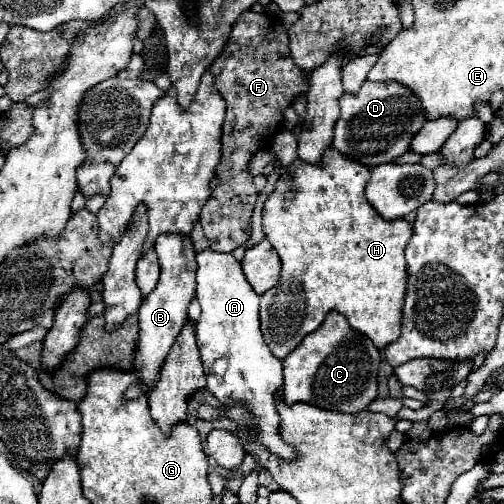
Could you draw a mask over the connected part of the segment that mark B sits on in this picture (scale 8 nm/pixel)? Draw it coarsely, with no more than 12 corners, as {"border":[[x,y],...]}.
{"border":[[157,237],[161,279],[139,307],[137,365],[151,389],[195,297],[195,249]]}

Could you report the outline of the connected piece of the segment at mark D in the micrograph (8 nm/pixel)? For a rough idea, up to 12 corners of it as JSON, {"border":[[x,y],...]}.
{"border":[[397,81],[343,93],[333,147],[367,167],[409,153],[427,123]]}

